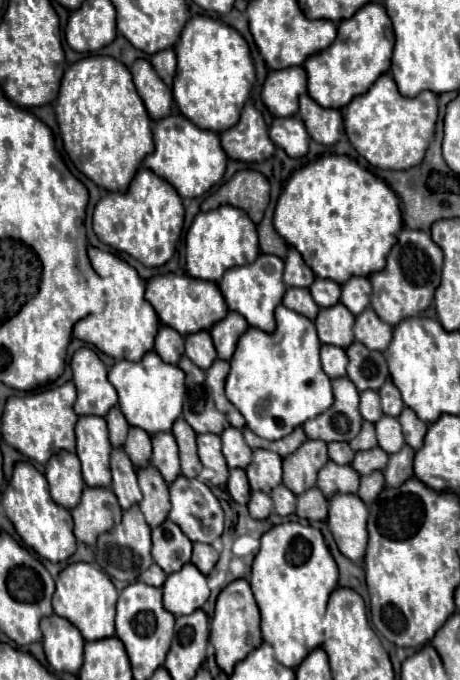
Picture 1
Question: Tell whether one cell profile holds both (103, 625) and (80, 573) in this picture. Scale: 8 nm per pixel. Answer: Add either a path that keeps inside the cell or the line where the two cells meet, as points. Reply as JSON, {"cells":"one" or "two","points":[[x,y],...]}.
{"cells":"one","points":[[98,613],[82,595]]}

